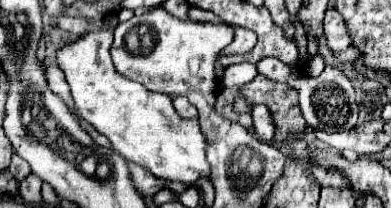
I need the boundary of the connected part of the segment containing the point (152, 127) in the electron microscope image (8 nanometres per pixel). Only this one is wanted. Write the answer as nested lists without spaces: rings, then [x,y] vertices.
[[[96,30],[80,36],[78,40],[64,44],[62,48],[56,50],[56,62],[58,68],[62,68],[66,82],[70,86],[70,94],[74,98],[74,108],[76,114],[92,124],[100,134],[104,134],[112,148],[126,158],[128,162],[134,162],[148,172],[152,172],[156,178],[166,178],[166,180],[180,180],[190,186],[196,186],[196,180],[200,176],[210,176],[210,166],[204,156],[204,136],[200,132],[198,120],[184,120],[176,114],[172,106],[172,98],[166,94],[150,92],[138,82],[130,82],[124,76],[120,76],[110,60],[110,44],[112,44],[112,30]]]

